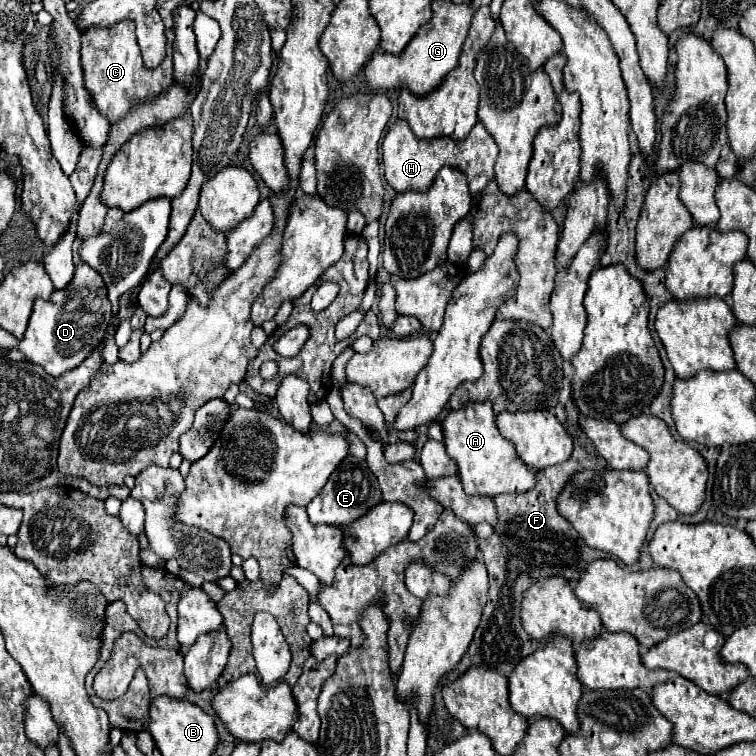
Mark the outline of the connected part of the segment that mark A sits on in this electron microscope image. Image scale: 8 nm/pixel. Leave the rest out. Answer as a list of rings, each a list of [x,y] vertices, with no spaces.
[[[491,401],[469,403],[467,407],[451,411],[441,425],[447,453],[457,463],[459,479],[469,495],[495,497],[503,493],[523,493],[535,487],[535,471],[519,459],[515,445],[509,439],[503,439],[495,423]]]

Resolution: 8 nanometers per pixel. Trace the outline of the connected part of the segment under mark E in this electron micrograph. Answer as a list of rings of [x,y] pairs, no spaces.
[[[347,455],[347,459],[343,459],[343,463],[333,471],[327,485],[307,505],[307,515],[309,515],[311,523],[315,523],[315,525],[339,527],[339,525],[353,523],[355,519],[361,519],[369,509],[373,509],[381,501],[383,501],[383,493],[381,493],[379,481],[375,479],[375,475],[371,475],[367,461]]]

